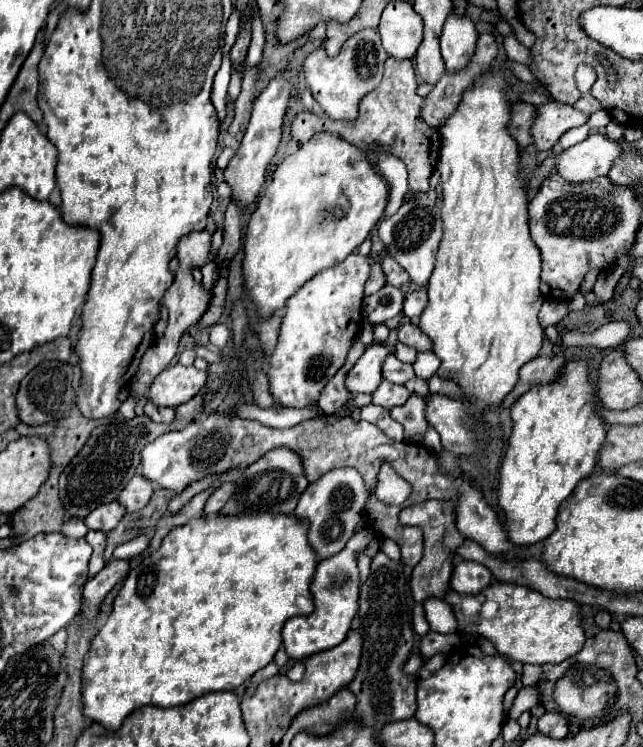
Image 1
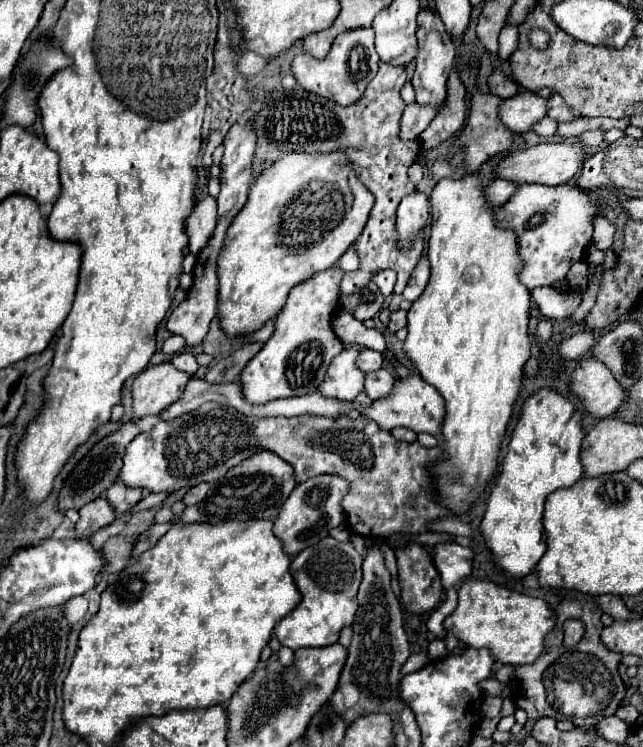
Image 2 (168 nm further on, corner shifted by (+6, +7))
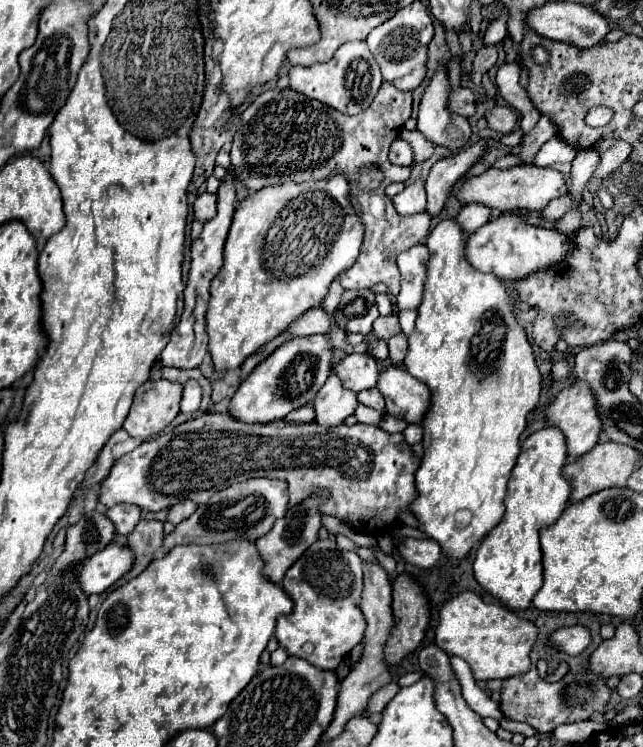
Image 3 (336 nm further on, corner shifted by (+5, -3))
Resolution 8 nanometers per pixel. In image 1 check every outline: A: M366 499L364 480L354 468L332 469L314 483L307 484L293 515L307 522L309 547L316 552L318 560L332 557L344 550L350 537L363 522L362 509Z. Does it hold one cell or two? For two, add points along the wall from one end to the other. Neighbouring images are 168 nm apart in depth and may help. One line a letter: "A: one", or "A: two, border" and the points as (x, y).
A: one

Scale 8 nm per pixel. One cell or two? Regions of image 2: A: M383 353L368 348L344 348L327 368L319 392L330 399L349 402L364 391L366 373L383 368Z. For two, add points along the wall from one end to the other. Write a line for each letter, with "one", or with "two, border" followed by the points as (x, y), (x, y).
A: two, border (361, 348), (356, 364), (365, 373)

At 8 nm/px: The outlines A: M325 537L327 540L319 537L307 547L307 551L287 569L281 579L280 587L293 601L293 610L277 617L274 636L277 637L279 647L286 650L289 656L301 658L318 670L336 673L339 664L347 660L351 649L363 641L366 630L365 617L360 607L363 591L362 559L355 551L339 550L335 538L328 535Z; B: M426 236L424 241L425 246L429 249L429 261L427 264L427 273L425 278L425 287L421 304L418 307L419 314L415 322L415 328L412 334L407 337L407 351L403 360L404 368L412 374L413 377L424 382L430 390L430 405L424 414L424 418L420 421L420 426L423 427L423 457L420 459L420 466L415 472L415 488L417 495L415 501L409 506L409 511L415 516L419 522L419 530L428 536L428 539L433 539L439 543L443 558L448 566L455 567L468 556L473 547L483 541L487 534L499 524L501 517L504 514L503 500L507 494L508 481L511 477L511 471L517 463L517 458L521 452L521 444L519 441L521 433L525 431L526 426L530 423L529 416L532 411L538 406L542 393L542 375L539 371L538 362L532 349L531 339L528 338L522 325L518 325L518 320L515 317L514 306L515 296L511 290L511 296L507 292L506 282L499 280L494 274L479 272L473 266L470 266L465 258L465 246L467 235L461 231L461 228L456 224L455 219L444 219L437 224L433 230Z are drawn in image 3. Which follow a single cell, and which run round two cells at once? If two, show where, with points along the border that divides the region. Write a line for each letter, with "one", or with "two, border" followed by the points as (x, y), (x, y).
A: one
B: one

